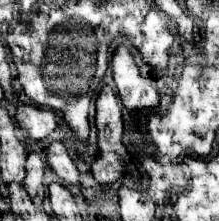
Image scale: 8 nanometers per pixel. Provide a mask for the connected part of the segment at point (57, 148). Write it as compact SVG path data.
M53 141L47 147L47 165L67 183L77 183L81 179L81 173L75 167L75 161L69 157L67 147L61 141Z

